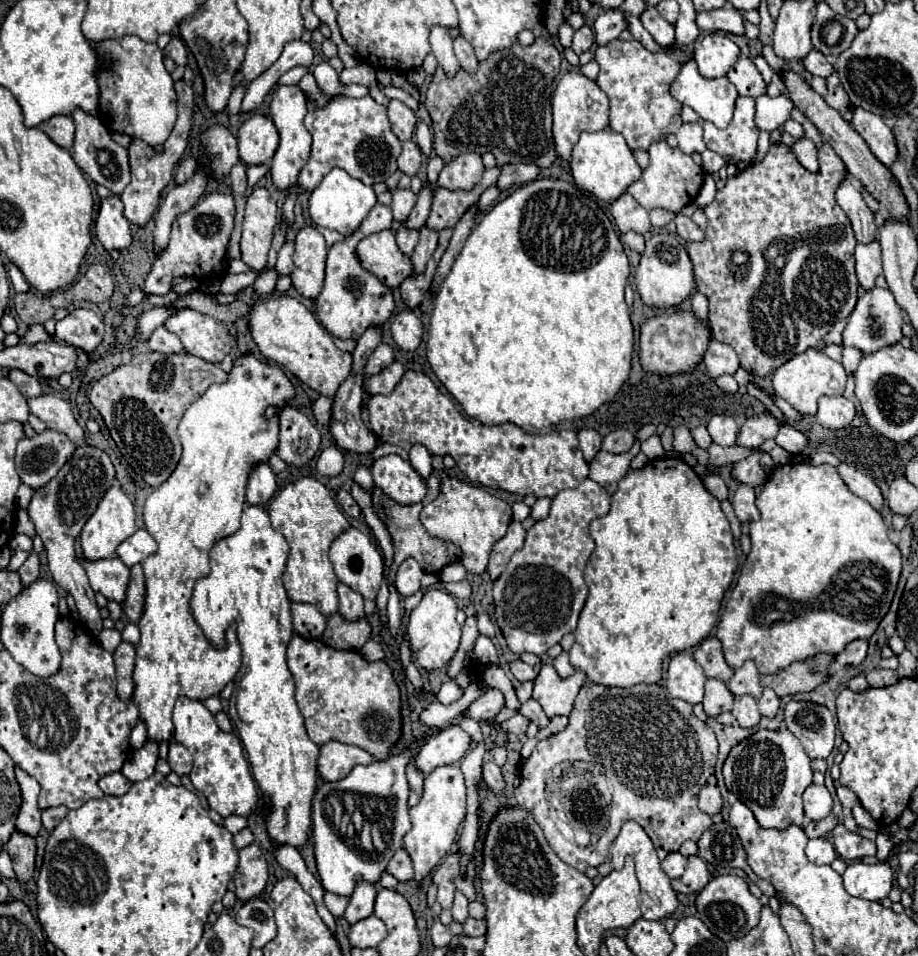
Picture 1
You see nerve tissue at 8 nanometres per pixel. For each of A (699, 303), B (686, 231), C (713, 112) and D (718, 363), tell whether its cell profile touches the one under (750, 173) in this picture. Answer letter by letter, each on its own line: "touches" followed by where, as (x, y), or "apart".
A: touches (707, 303)
B: touches (701, 240)
C: apart
D: touches (731, 347)

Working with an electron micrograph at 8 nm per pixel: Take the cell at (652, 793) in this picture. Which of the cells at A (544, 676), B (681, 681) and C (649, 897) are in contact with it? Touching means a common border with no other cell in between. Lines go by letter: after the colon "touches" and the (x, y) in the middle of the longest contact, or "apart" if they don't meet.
A: touches (575, 698)
B: touches (675, 696)
C: touches (638, 824)

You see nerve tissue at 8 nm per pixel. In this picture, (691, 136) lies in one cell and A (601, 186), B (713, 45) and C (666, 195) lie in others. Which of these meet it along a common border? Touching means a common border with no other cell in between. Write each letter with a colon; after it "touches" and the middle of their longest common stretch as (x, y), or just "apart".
A: apart
B: apart
C: touches (683, 152)

